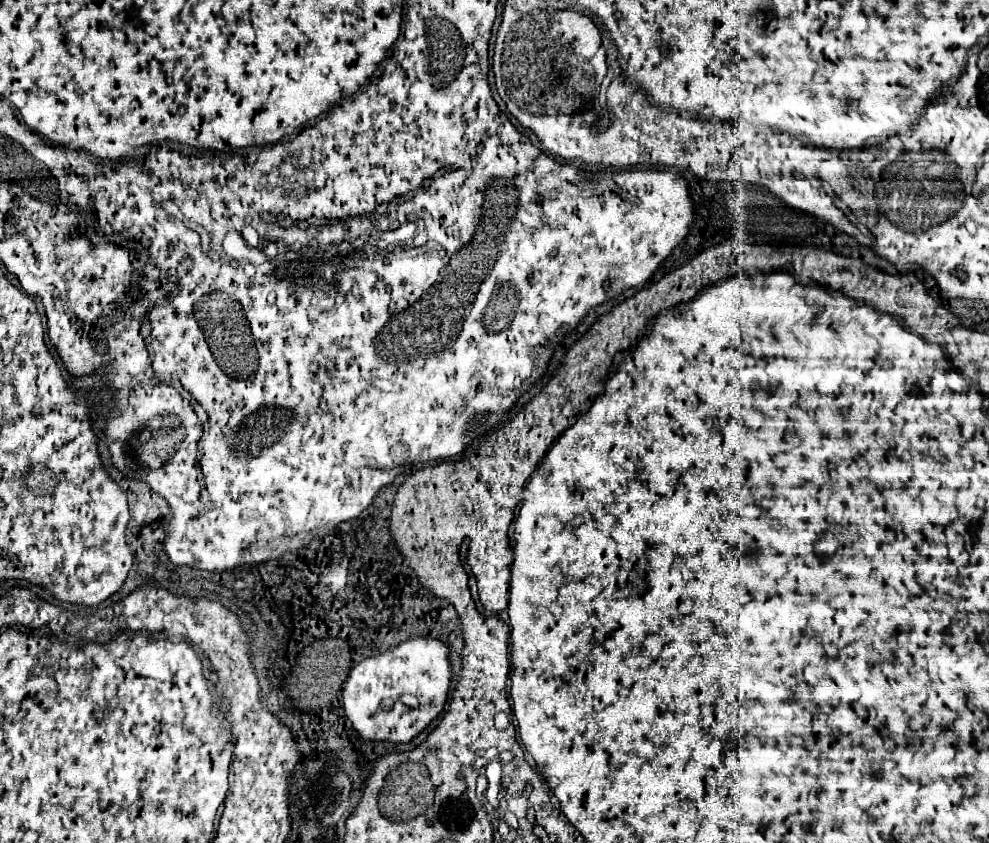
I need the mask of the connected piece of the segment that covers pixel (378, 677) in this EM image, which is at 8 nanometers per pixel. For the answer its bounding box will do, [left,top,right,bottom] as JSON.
[344,636,452,742]

